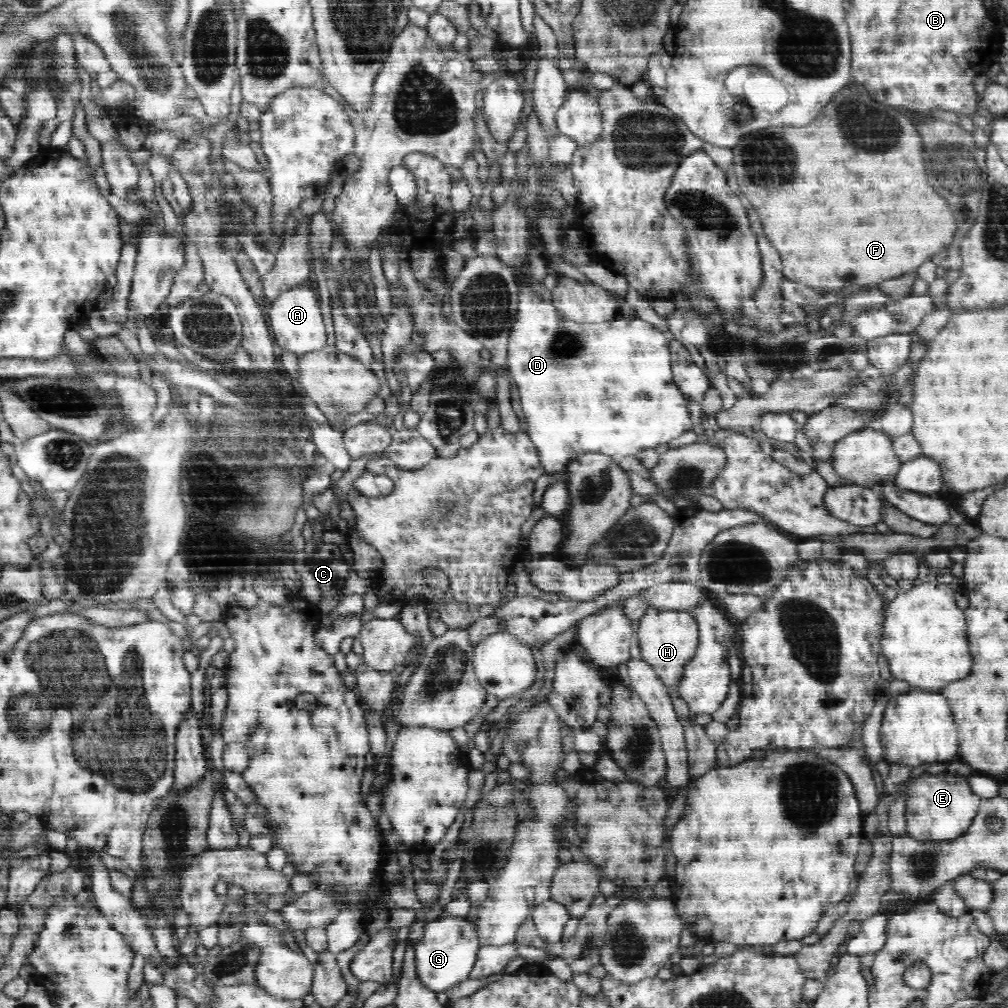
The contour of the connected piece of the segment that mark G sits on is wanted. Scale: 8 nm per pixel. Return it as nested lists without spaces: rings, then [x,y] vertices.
[[[442,916],[424,927],[423,938],[415,944],[418,977],[436,993],[445,992],[469,978],[481,947],[474,925],[460,916]]]

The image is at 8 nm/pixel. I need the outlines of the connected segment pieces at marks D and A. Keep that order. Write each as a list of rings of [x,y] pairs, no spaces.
[[[515,277],[515,281],[519,286],[519,299],[516,322],[509,332],[508,370],[522,396],[527,424],[523,435],[534,443],[538,462],[546,474],[562,476],[568,462],[592,451],[610,455],[613,462],[619,464],[624,456],[655,449],[693,429],[688,400],[672,380],[668,344],[674,338],[670,331],[660,332],[638,318],[617,317],[612,322],[578,324],[562,317],[552,302],[542,300],[520,277]]]
[[[310,281],[278,295],[272,303],[267,304],[265,315],[272,337],[282,350],[291,350],[298,358],[302,358],[302,356],[320,351],[326,346],[326,328],[323,322],[324,318],[320,313],[320,300],[316,295],[316,289],[310,285]]]

